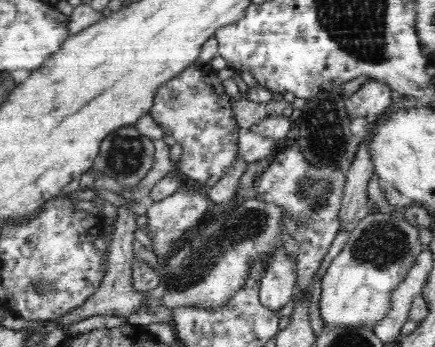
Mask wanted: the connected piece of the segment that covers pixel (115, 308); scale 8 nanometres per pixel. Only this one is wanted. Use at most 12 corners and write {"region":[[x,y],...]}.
{"region":[[130,203],[118,207],[108,273],[78,309],[56,319],[68,329],[92,315],[128,319],[144,307],[134,287]]}

